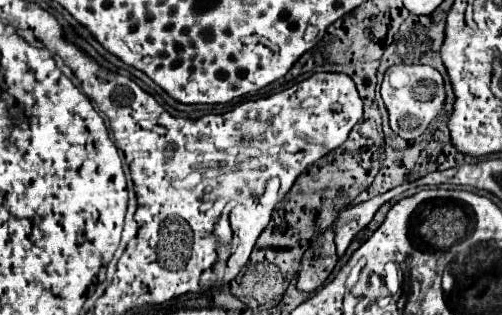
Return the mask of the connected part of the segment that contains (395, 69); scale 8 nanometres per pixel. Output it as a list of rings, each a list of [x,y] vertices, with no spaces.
[[[392,65],[384,73],[382,99],[390,113],[390,127],[402,139],[420,137],[426,127],[442,113],[446,101],[444,77],[430,65]]]

